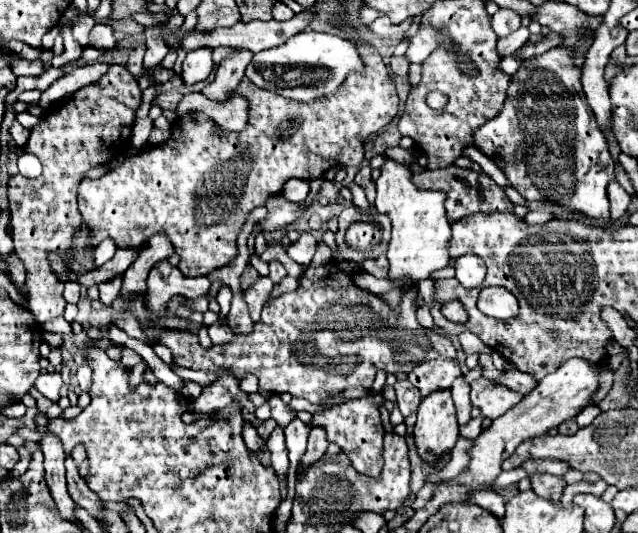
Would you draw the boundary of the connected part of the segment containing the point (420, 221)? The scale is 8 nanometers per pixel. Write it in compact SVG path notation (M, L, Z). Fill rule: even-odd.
M390 157L384 159L376 181L376 209L388 213L392 221L392 239L386 253L390 261L388 279L408 277L406 285L416 285L416 281L426 279L432 271L448 265L450 255L446 245L450 237L450 221L444 213L444 201L446 193L416 189L416 185L412 185L410 163L400 163Z

